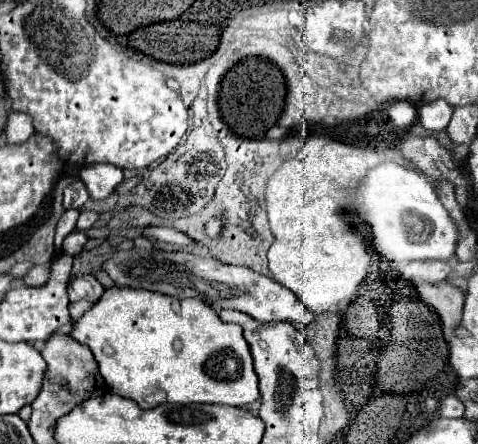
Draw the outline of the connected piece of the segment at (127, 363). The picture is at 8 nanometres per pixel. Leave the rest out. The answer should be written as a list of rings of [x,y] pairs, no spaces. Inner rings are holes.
[[[107,287],[105,293],[99,297],[99,301],[89,309],[85,311],[83,317],[79,317],[77,321],[73,321],[73,329],[69,333],[75,341],[79,343],[85,343],[91,351],[93,351],[93,357],[97,359],[97,365],[99,365],[99,373],[101,377],[105,379],[107,387],[111,391],[117,391],[119,395],[123,397],[129,397],[133,401],[137,401],[141,407],[143,407],[143,397],[155,389],[163,389],[167,393],[167,401],[169,403],[221,403],[221,405],[235,405],[235,407],[243,407],[243,405],[249,405],[253,403],[257,397],[259,397],[259,387],[257,387],[257,375],[253,371],[253,359],[251,359],[251,351],[247,347],[247,341],[243,339],[243,331],[239,325],[235,323],[225,323],[221,321],[221,317],[207,305],[203,303],[201,299],[177,299],[177,297],[171,297],[171,295],[163,295],[163,293],[153,293],[153,291],[147,291],[147,289],[133,289],[133,287]]]

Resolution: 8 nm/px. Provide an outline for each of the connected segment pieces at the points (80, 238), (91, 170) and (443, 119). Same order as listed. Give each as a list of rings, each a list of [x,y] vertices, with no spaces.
[[[69,233],[63,241],[63,251],[69,255],[77,255],[77,253],[81,253],[85,243],[87,243],[85,233]]]
[[[87,165],[79,171],[79,179],[85,183],[89,199],[99,201],[113,193],[113,189],[123,181],[123,169],[115,165]]]
[[[437,99],[433,103],[425,103],[419,107],[419,123],[431,131],[443,131],[453,115],[453,105],[449,105],[445,99]]]

